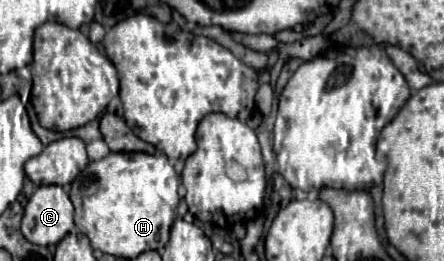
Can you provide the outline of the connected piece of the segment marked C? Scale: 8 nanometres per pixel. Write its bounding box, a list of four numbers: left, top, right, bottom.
[22,185,74,245]

